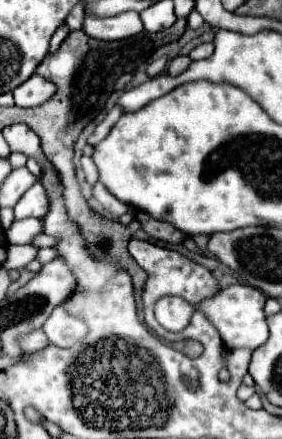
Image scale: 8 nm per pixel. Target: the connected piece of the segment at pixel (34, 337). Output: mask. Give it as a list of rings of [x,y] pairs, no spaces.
[[[36,329],[32,333],[26,333],[20,337],[20,351],[22,355],[32,355],[32,353],[38,353],[42,351],[46,345],[50,345],[48,337],[44,335],[42,329]]]

